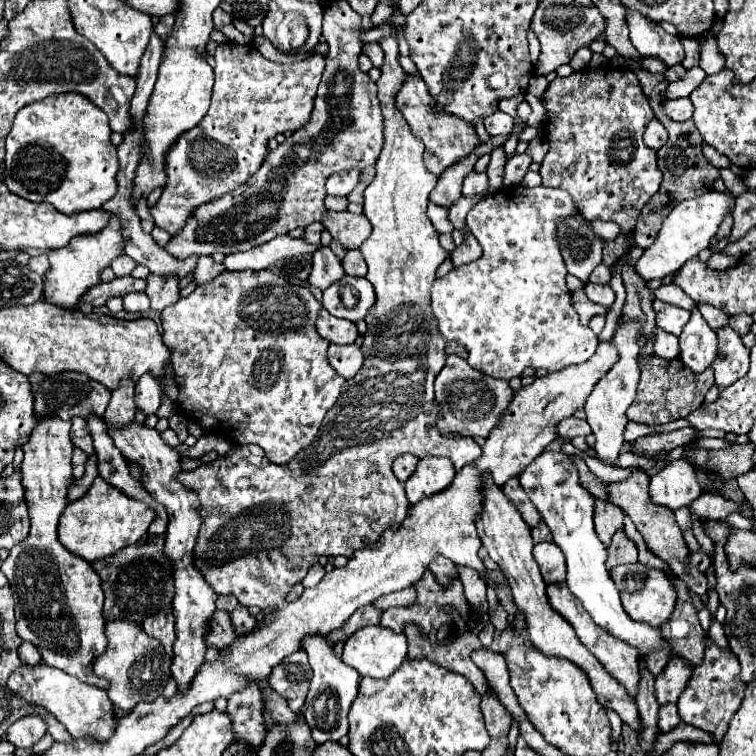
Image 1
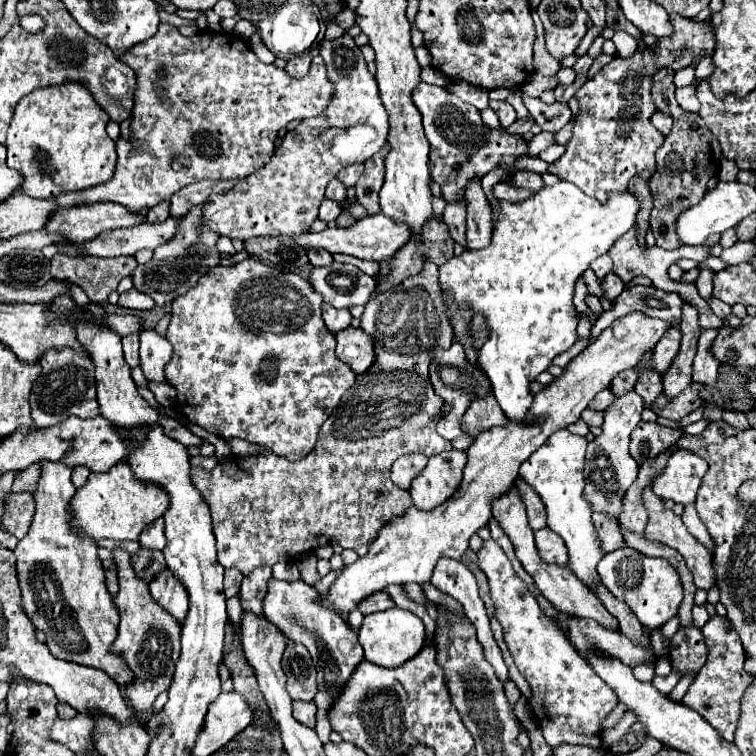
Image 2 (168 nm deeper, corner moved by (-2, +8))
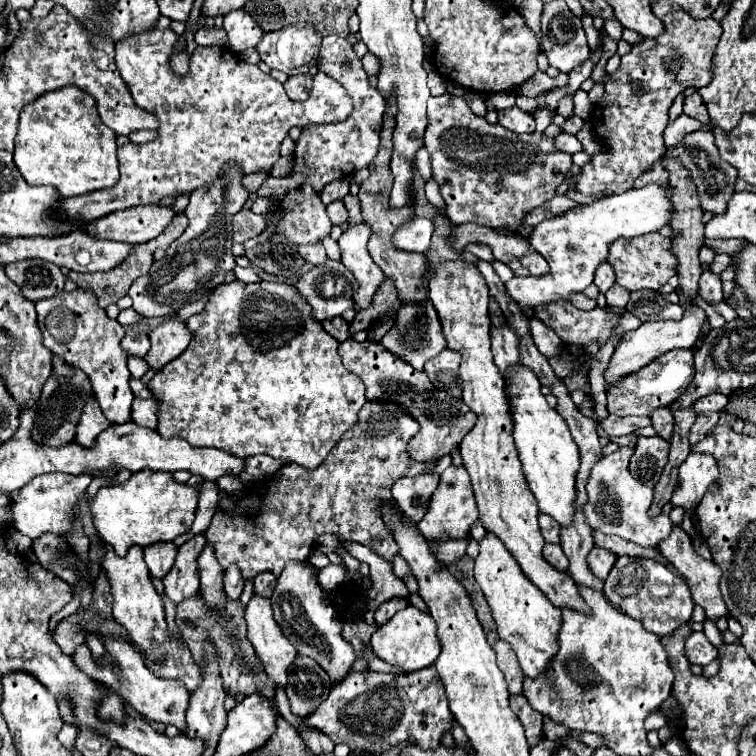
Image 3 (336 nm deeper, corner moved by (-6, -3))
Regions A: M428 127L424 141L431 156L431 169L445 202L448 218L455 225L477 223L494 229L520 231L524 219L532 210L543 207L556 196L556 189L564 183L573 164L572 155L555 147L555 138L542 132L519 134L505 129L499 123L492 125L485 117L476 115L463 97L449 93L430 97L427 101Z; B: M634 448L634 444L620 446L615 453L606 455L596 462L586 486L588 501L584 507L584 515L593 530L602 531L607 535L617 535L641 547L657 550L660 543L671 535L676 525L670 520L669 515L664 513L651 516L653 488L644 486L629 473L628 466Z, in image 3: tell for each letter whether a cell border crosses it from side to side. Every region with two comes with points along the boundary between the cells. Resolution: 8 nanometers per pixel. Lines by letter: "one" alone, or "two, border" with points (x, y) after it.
A: one
B: one

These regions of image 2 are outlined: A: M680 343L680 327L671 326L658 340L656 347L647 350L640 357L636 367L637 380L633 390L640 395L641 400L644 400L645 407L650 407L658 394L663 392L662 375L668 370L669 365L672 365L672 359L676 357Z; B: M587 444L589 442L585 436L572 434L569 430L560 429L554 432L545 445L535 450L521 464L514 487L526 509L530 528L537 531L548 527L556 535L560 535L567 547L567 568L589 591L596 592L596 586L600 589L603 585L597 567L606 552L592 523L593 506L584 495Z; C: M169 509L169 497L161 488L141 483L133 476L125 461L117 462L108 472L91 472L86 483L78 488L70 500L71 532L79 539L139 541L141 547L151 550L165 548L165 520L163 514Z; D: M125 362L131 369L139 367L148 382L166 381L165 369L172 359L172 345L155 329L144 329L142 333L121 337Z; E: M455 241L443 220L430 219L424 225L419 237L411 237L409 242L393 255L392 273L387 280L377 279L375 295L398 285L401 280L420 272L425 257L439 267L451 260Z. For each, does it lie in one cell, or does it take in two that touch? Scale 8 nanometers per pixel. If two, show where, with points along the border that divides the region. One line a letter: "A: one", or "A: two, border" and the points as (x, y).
A: two, border (653, 349), (651, 363), (661, 375)
B: two, border (518, 477), (521, 477), (540, 498), (544, 507), (547, 526)
C: two, border (162, 517), (154, 519), (140, 533), (139, 540)
D: two, border (139, 335), (138, 351), (139, 366)
E: one

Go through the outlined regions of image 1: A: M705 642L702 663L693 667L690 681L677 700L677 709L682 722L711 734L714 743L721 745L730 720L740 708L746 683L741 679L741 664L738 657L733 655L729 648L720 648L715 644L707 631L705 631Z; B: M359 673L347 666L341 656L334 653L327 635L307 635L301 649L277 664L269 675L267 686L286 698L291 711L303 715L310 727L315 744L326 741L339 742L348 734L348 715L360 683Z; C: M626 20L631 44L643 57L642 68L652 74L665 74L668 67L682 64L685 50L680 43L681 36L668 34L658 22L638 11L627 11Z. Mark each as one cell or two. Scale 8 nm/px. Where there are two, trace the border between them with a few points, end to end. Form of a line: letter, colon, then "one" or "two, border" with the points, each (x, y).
A: one
B: two, border (301, 649), (305, 651), (312, 674), (300, 713)
C: two, border (643, 57), (653, 55), (667, 67)

